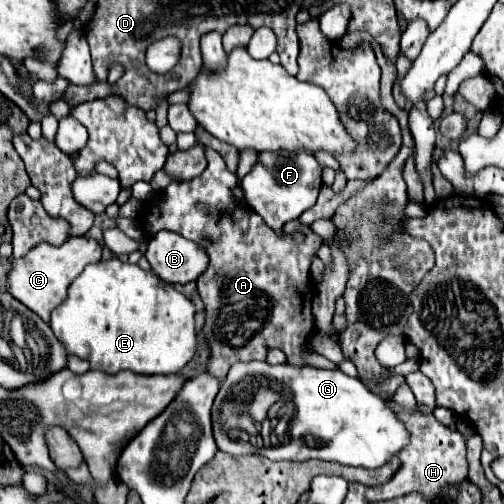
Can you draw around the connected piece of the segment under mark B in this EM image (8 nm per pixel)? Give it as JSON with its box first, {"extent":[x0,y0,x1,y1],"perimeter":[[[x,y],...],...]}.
{"extent":[144,231,208,285],"perimeter":[[[158,231],[150,239],[144,255],[152,265],[152,271],[172,285],[196,281],[208,267],[208,255],[196,243],[190,243],[172,231]]]}

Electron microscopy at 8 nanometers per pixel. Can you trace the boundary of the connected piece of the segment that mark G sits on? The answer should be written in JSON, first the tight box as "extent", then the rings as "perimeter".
{"extent":[214,361,408,467],"perimeter":[[[248,361],[248,363],[234,363],[228,371],[226,381],[220,387],[220,393],[214,401],[214,415],[218,415],[218,403],[228,395],[230,387],[244,379],[244,375],[270,375],[280,383],[286,383],[294,393],[294,419],[290,423],[290,443],[282,447],[250,447],[250,443],[230,443],[226,433],[218,423],[214,425],[214,441],[220,451],[242,457],[242,455],[262,455],[270,461],[308,461],[308,459],[322,459],[322,461],[338,461],[342,465],[352,467],[382,467],[390,457],[394,457],[406,443],[408,435],[396,415],[386,407],[382,399],[372,395],[366,385],[342,373],[340,369],[316,369],[316,367],[294,367],[290,363],[268,365],[266,361]]]}

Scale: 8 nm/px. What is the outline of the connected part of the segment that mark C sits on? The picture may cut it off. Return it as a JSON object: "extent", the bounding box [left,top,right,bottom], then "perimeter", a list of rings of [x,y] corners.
{"extent":[6,237,102,321],"perimeter":[[[70,237],[60,247],[54,247],[50,243],[38,243],[24,257],[10,259],[12,269],[6,275],[8,291],[12,297],[16,297],[20,303],[32,309],[44,321],[48,321],[50,311],[66,299],[66,289],[70,287],[70,283],[84,271],[86,265],[100,261],[100,255],[102,247],[98,245],[98,241],[88,237]]]}

